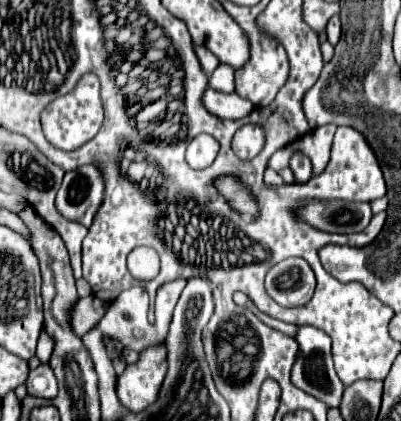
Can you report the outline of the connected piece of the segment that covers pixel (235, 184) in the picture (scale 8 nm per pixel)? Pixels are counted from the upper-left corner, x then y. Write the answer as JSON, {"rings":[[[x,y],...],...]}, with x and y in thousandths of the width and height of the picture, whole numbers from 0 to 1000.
{"rings":[[[584,413],[544,418],[529,437],[544,451],[544,461],[559,466],[569,489],[603,513],[603,523],[628,527],[628,523],[643,518],[648,485],[638,475],[638,466],[623,456],[618,437],[608,437],[599,428],[599,418],[584,418]]]}

